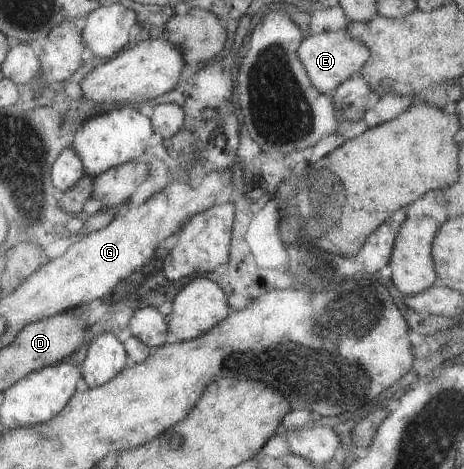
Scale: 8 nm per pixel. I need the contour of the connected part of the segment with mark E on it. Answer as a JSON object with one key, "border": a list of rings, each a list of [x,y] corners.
{"border":[[[344,29],[322,31],[318,34],[306,34],[295,51],[303,71],[307,74],[311,87],[319,93],[330,95],[333,89],[351,75],[360,71],[361,65],[369,57],[365,45],[351,39]]]}

